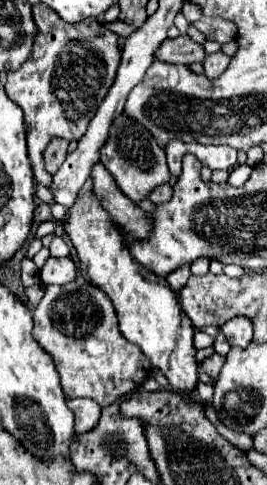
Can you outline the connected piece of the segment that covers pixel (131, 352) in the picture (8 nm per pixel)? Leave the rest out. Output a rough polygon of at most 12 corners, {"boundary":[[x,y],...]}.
{"boundary":[[84,281],[46,287],[34,339],[68,399],[106,407],[150,361]]}

